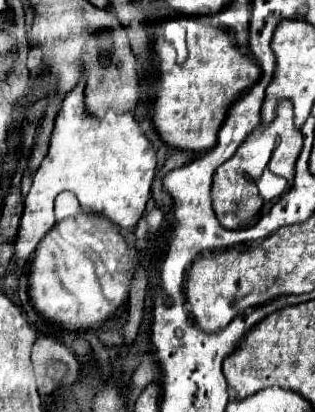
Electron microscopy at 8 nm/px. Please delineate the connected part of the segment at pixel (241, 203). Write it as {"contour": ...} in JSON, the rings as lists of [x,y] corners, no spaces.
{"contour":[[[238,155],[214,173],[212,201],[216,217],[226,229],[240,229],[242,221],[254,219],[262,211],[264,201],[258,199],[256,183],[238,173]]]}

